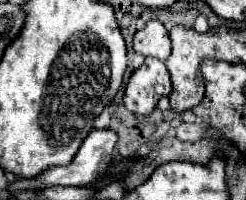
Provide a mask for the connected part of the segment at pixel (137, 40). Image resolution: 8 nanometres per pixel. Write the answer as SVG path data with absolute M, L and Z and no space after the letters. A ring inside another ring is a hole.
M160 20L146 22L146 26L134 34L134 50L142 56L166 60L170 56L170 38L164 24Z

